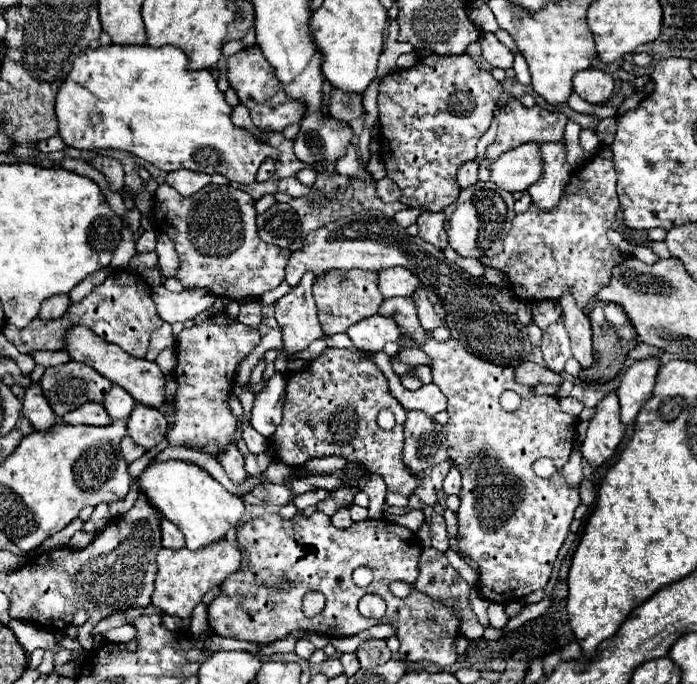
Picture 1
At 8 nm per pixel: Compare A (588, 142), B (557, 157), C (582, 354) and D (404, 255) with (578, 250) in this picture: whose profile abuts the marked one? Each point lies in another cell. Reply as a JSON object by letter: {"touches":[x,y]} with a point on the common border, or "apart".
{"A":{"touches":[593,156]},"B":{"touches":[559,200]},"C":{"touches":[573,297]},"D":{"touches":[514,294]}}

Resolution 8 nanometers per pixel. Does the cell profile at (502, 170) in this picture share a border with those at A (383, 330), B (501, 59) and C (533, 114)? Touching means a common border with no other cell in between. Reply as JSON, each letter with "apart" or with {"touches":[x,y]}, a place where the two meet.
{"A":"apart","B":"apart","C":{"touches":[509,150]}}

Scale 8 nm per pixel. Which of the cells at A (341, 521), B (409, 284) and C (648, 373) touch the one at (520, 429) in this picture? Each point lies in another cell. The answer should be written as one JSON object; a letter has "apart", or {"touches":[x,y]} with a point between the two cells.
{"A":"apart","B":"apart","C":"apart"}

